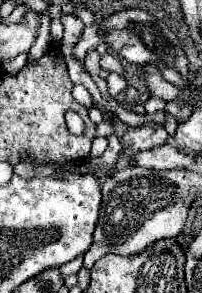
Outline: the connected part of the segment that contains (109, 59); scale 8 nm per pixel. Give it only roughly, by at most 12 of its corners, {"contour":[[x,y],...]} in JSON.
{"contour":[[111,53],[103,55],[99,65],[123,77],[123,67]]}

